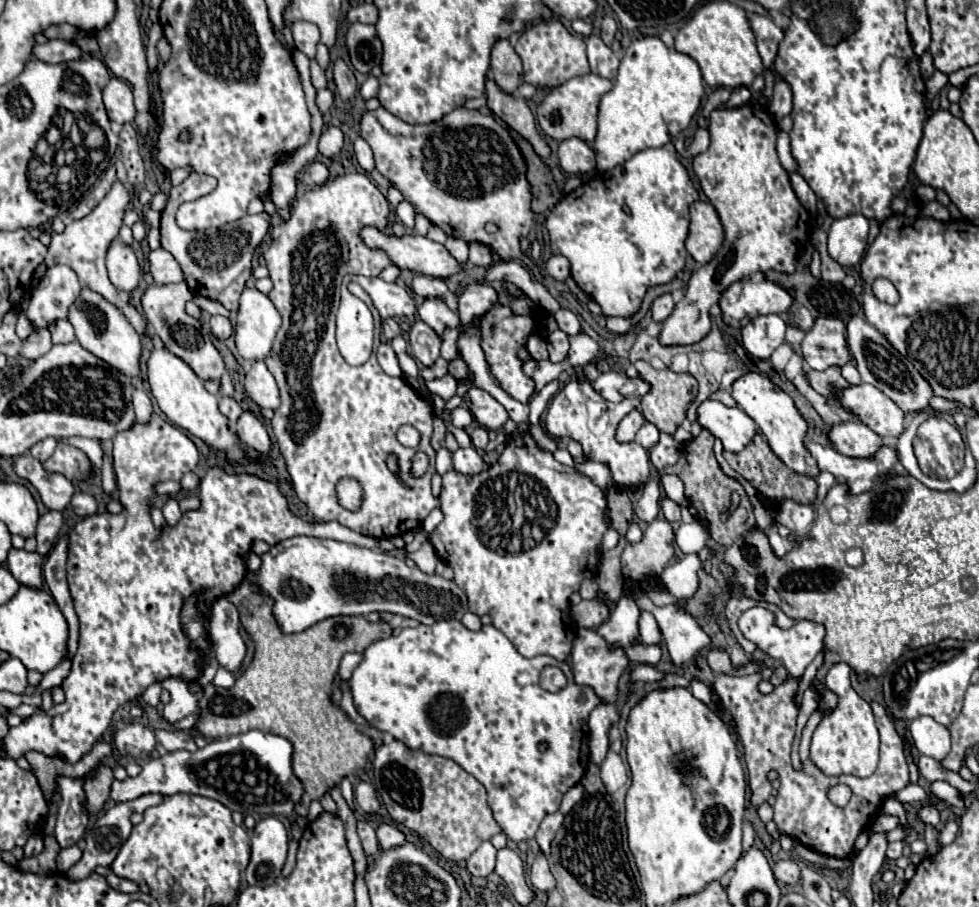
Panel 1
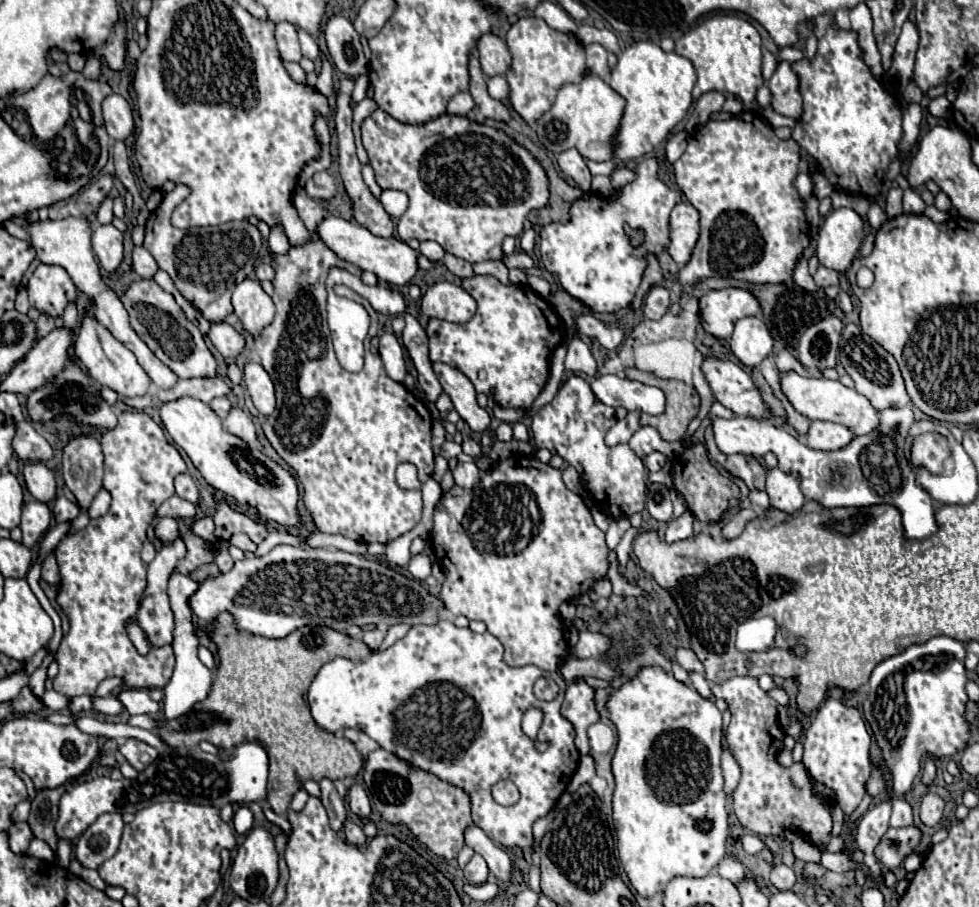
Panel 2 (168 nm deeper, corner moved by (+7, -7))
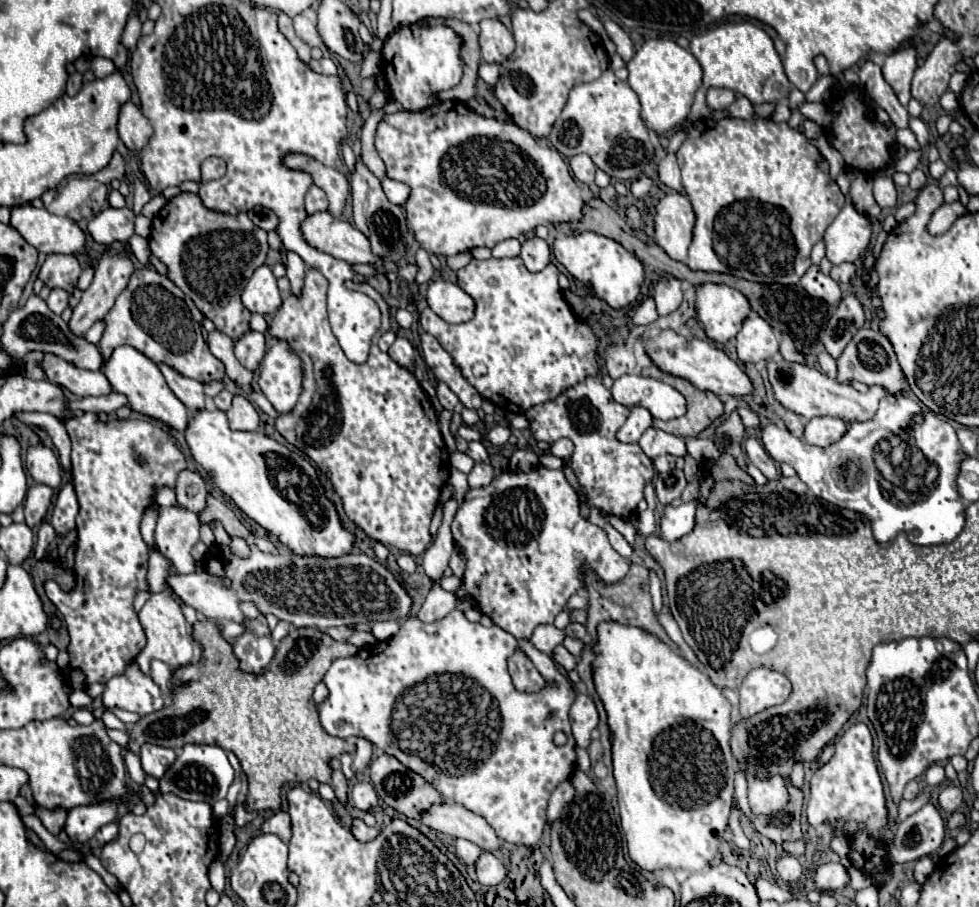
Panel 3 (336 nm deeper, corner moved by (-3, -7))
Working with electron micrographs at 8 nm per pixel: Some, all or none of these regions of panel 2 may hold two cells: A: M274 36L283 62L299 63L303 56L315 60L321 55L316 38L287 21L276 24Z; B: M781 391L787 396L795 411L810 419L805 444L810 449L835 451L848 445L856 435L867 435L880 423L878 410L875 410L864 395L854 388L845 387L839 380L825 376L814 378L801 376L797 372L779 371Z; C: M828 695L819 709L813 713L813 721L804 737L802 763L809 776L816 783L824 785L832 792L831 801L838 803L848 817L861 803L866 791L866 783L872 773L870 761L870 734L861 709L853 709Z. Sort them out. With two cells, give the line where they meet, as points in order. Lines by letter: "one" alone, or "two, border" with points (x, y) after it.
A: two, border (296, 26), (300, 51), (304, 55)
B: two, border (811, 421), (820, 419), (836, 422), (842, 424), (853, 435)
C: one

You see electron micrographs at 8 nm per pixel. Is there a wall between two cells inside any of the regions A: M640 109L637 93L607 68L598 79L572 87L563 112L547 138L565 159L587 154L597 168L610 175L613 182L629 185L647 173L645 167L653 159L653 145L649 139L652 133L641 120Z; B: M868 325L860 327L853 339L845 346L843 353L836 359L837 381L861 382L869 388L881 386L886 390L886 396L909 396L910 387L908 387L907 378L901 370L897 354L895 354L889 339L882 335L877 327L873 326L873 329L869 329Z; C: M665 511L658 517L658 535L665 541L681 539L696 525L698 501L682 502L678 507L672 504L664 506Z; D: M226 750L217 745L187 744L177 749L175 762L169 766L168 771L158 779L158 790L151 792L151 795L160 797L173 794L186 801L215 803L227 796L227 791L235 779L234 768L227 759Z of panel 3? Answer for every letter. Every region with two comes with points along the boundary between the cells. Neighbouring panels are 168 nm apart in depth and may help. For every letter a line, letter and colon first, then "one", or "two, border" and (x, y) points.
A: one
B: one
C: one
D: one

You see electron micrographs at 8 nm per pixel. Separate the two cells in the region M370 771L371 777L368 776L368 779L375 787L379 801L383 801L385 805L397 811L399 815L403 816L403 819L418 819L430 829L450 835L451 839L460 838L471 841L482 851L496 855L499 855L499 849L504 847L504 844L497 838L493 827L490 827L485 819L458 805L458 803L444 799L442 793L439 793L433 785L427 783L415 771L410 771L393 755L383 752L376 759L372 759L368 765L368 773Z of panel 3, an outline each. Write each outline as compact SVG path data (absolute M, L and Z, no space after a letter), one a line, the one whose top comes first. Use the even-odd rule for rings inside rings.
M385 752L382 755L372 759L368 765L368 773L371 771L371 777L368 776L370 782L378 795L379 801L383 801L385 805L391 807L403 816L403 819L421 819L421 816L433 804L442 804L446 802L442 793L439 793L433 785L427 783L421 775L410 771L401 761L398 761L393 755Z
M450 800L442 804L433 804L422 814L420 821L436 832L450 835L451 839L471 841L482 851L499 855L499 849L504 847L493 827L490 827L485 819Z

